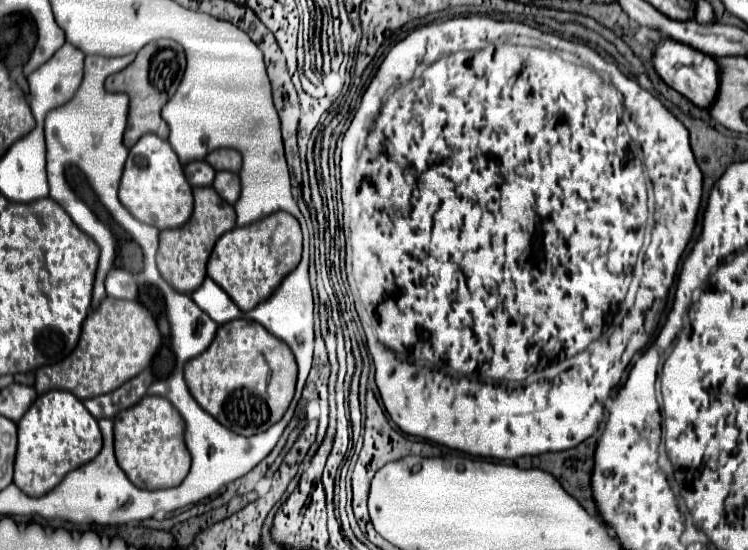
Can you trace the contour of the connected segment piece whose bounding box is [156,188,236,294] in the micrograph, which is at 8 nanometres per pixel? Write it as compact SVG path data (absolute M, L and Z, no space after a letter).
M194 188L194 214L190 222L174 230L160 232L158 248L158 270L162 278L182 294L192 294L206 278L206 262L212 254L216 240L236 226L236 212L226 200L218 196L214 188Z

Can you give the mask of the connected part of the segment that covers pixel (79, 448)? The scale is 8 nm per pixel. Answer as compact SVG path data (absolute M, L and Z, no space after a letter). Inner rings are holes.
M64 390L46 392L36 398L36 402L18 422L18 452L16 452L16 466L14 466L14 484L28 496L34 496L34 498L44 496L56 484L60 484L68 472L80 468L82 464L98 456L100 450L102 450L102 434L100 434L98 422L84 408L82 400L78 400L74 394L64 392Z

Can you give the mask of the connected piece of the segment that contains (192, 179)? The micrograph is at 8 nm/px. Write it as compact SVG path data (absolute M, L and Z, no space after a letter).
M196 160L196 162L186 164L184 172L186 172L190 186L212 186L214 176L216 176L216 170L204 160Z

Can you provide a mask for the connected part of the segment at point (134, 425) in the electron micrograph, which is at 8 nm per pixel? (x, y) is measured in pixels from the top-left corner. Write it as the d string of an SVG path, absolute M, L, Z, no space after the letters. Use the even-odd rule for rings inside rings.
M144 396L134 408L122 410L114 422L116 460L126 476L144 490L178 486L190 470L190 452L184 444L184 420L162 396Z

